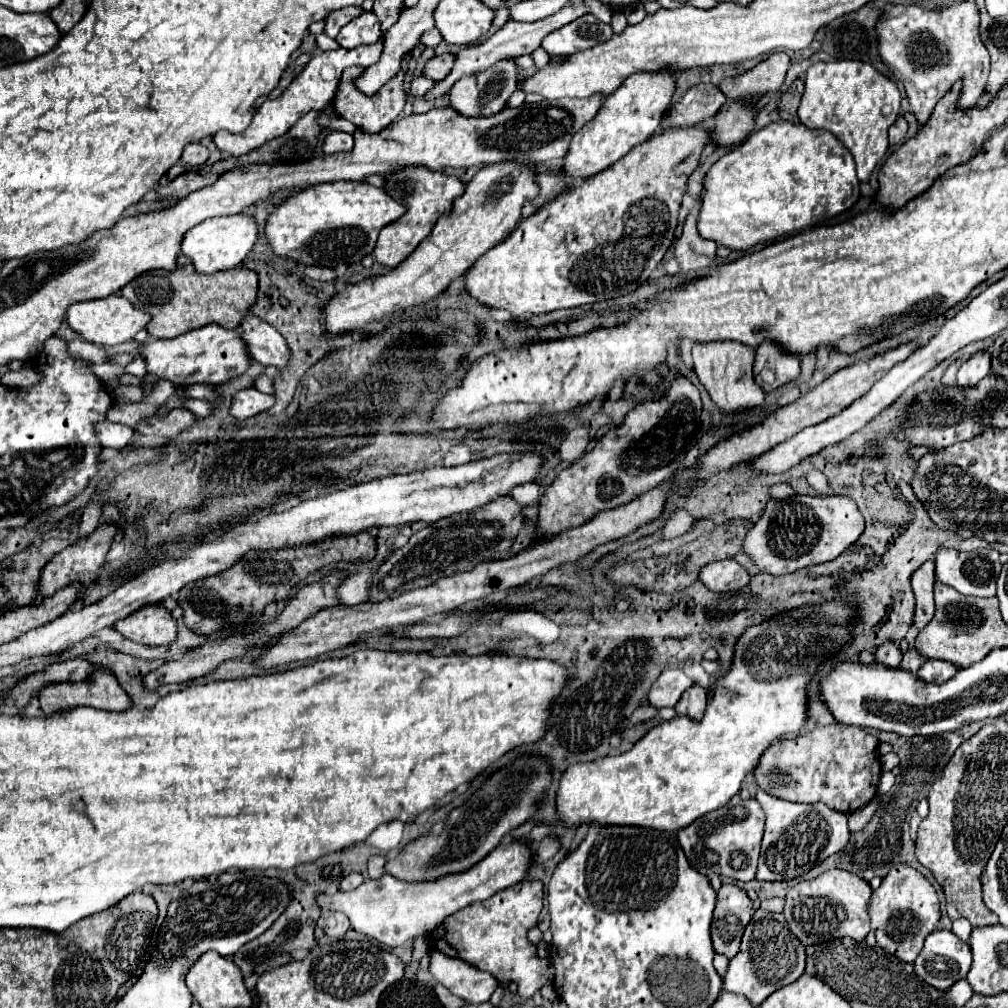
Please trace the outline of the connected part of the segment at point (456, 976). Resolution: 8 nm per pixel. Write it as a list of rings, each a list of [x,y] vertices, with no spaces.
[[[440,951],[430,953],[430,973],[466,1003],[486,1003],[498,987],[498,981],[490,973],[478,971],[460,959],[446,957]]]

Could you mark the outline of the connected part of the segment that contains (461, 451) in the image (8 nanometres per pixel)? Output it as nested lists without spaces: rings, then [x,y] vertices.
[[[456,445],[456,447],[452,447],[452,449],[446,453],[444,465],[446,465],[446,467],[456,467],[456,465],[468,463],[470,459],[472,459],[470,449],[468,449],[466,445]]]

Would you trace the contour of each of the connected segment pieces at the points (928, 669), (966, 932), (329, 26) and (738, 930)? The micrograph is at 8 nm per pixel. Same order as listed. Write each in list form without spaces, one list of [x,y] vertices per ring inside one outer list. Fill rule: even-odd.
[[[926,661],[918,671],[916,677],[924,683],[946,683],[950,677],[956,675],[956,667],[946,661]]]
[[[958,919],[958,921],[954,921],[952,931],[956,933],[956,937],[958,937],[958,939],[968,941],[968,939],[970,939],[970,931],[972,931],[972,927],[970,927],[970,923],[968,923],[966,919]]]
[[[352,5],[352,7],[342,7],[342,9],[334,11],[334,13],[330,13],[328,19],[326,19],[326,29],[324,29],[324,33],[326,33],[328,37],[336,37],[338,31],[340,31],[346,23],[350,23],[352,19],[356,19],[360,13],[362,13],[362,7],[356,7],[356,5]]]
[[[722,885],[712,919],[712,945],[718,955],[732,959],[740,949],[746,923],[752,919],[752,901],[746,891],[736,885]]]

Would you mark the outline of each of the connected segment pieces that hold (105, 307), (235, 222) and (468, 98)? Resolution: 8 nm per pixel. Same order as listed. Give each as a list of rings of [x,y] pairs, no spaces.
[[[114,293],[114,295],[106,297],[106,299],[82,301],[82,303],[70,305],[68,313],[66,313],[66,321],[68,321],[72,331],[82,335],[90,343],[96,343],[96,345],[118,345],[118,343],[130,341],[140,329],[144,329],[146,323],[150,321],[150,315],[134,309],[128,303],[128,299],[124,299],[118,293]]]
[[[236,213],[236,215],[224,215],[224,217],[210,217],[194,225],[192,229],[188,229],[182,239],[180,251],[192,261],[198,273],[216,273],[216,271],[238,267],[244,261],[244,257],[250,253],[254,243],[256,243],[254,219],[250,215]]]
[[[506,59],[480,75],[462,77],[450,89],[450,107],[464,117],[482,117],[498,113],[514,93],[518,69]]]

